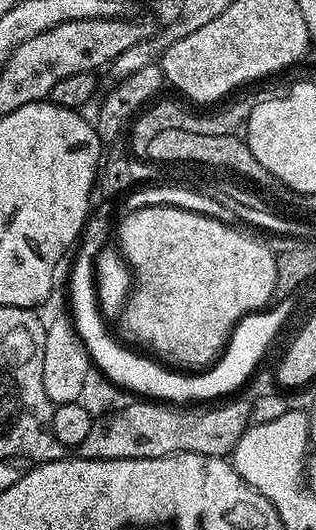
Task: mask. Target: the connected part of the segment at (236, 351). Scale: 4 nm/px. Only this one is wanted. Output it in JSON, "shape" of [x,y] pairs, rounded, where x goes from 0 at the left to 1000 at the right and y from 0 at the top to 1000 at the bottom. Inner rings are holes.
{"shape":[[[896,564],[873,568],[848,585],[801,589],[794,594],[769,598],[747,611],[709,664],[687,681],[661,691],[674,702],[674,709],[661,709],[661,725],[649,725],[649,717],[636,717],[623,702],[585,702],[573,717],[623,717],[623,732],[611,732],[611,740],[623,740],[623,747],[525,747],[516,758],[585,766],[715,749],[706,745],[750,734],[797,706],[896,611],[943,577],[946,570],[934,564]]]}

